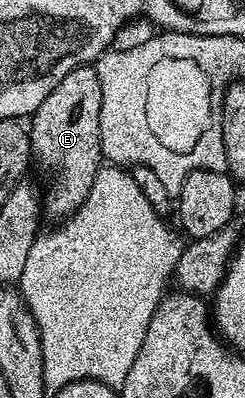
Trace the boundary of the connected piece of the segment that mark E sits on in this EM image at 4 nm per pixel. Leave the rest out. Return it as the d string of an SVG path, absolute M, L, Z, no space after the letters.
M94 65L78 66L65 76L45 100L36 108L29 118L31 135L31 153L36 163L40 162L54 181L47 190L47 198L42 199L46 217L66 220L85 204L89 192L93 188L93 180L97 180L97 172L104 165L103 149L101 148L101 80L97 76Z

